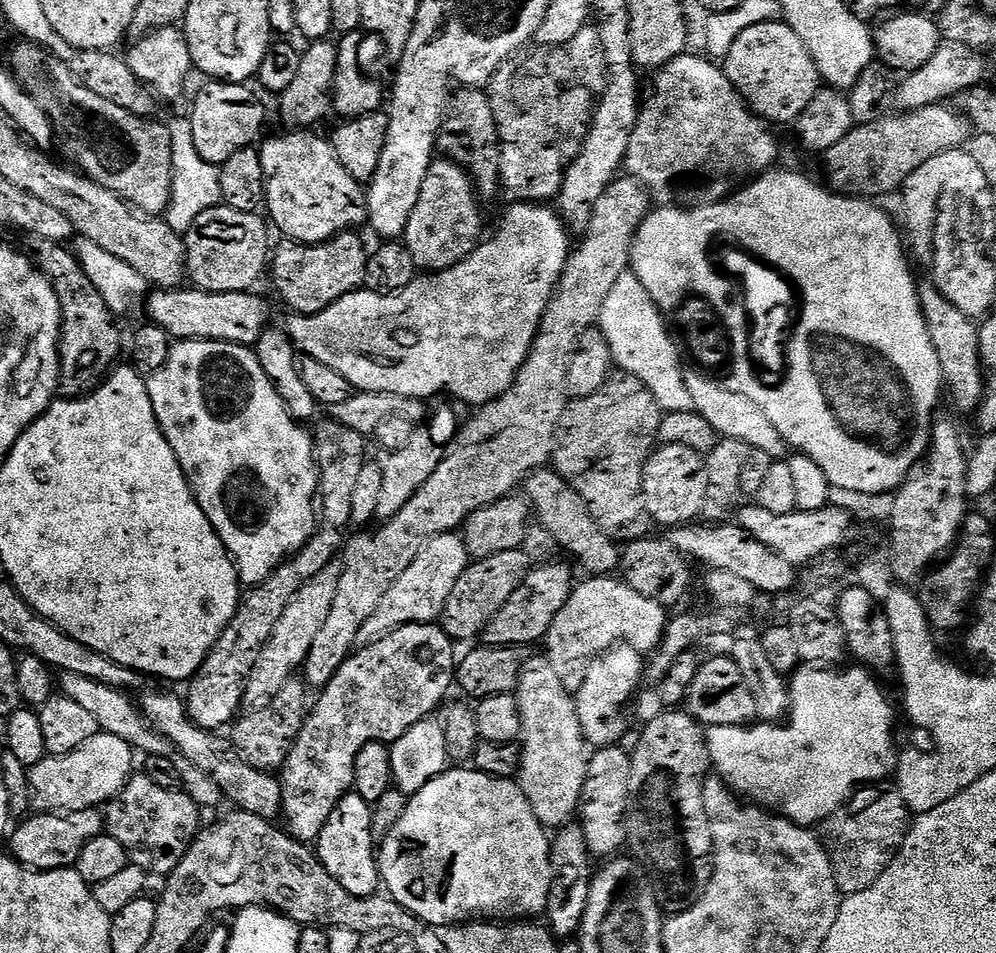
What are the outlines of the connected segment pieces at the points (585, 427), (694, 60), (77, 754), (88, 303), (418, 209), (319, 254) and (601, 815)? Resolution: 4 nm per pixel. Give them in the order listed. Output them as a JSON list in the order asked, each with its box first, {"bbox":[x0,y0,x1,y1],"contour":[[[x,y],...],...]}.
[{"bbox":[551,374,661,542],"contour":[[[616,374],[590,398],[567,404],[558,422],[551,467],[580,495],[587,515],[611,540],[631,542],[649,535],[650,520],[644,511],[640,483],[644,463],[654,451],[661,415],[640,381]]]},{"bbox":[623,56,776,206],"contour":[[[675,56],[655,73],[653,96],[643,101],[634,134],[630,134],[630,146],[624,155],[623,167],[626,172],[628,168],[627,175],[637,180],[660,206],[671,205],[675,196],[685,196],[688,199],[685,201],[696,206],[719,204],[731,196],[741,182],[755,178],[775,165],[772,163],[776,160],[776,140],[767,132],[769,129],[749,112],[726,78],[723,67],[701,56]]]},{"bbox":[27,731,134,814],"contour":[[[97,731],[96,736],[82,742],[82,746],[78,746],[78,750],[65,756],[45,758],[42,762],[38,762],[27,773],[28,788],[32,791],[32,804],[36,807],[33,809],[37,813],[58,812],[63,814],[107,805],[108,801],[116,797],[134,775],[131,756],[133,753],[124,751],[128,751],[124,741],[109,732]]]},{"bbox":[30,239,120,398],"contour":[[[33,239],[30,256],[41,272],[52,281],[52,289],[60,300],[60,387],[59,395],[64,398],[79,398],[94,391],[104,383],[104,377],[112,371],[120,356],[120,332],[116,329],[117,317],[106,306],[102,294],[90,282],[83,266],[77,260],[75,251],[68,252],[63,243],[55,244],[49,240]]]},{"bbox":[402,158,482,274],"contour":[[[443,158],[437,159],[433,163],[422,182],[422,188],[418,194],[414,210],[408,215],[402,237],[402,243],[407,248],[417,269],[428,274],[441,272],[458,262],[462,262],[478,247],[482,235],[480,236],[480,208],[476,205],[476,200],[478,201],[477,193],[474,191],[474,186],[463,168],[459,168],[457,164]]]},{"bbox":[270,231,369,316],"contour":[[[355,231],[344,232],[325,244],[298,244],[284,242],[280,249],[270,256],[270,276],[272,284],[280,295],[280,300],[289,313],[298,316],[313,316],[326,306],[338,302],[346,294],[364,288],[364,274],[369,249],[364,249]]]},{"bbox":[578,746,632,857],"contour":[[[620,746],[598,748],[588,756],[588,773],[580,795],[578,820],[584,829],[586,846],[593,857],[615,857],[626,844],[624,819],[628,809],[632,757],[622,749],[623,747]]]}]

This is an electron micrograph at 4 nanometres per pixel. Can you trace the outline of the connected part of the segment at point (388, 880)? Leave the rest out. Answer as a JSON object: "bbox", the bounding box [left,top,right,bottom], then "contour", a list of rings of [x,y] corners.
{"bbox":[378,766,552,930],"contour":[[[460,766],[457,772],[445,770],[433,778],[429,784],[424,784],[415,796],[409,799],[406,810],[398,822],[386,833],[378,844],[378,863],[380,865],[380,878],[387,895],[397,900],[411,915],[415,916],[421,925],[431,926],[443,930],[465,922],[524,922],[529,918],[540,918],[545,915],[552,881],[552,863],[548,857],[550,851],[549,833],[538,823],[528,799],[520,791],[519,783],[512,780],[495,780],[485,772],[469,770]]]}

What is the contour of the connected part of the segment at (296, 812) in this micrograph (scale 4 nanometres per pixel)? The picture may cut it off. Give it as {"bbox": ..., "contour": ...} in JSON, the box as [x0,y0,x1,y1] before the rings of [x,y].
{"bbox":[278,623,458,846],"contour":[[[439,623],[407,624],[378,642],[357,647],[348,660],[342,662],[305,715],[302,730],[278,776],[282,785],[282,820],[288,823],[287,835],[305,846],[315,842],[322,834],[322,826],[326,826],[326,818],[334,814],[334,806],[353,791],[354,762],[362,746],[391,746],[416,723],[429,719],[449,699],[448,691],[453,691],[458,663],[458,652],[452,648],[455,648],[454,641]]]}

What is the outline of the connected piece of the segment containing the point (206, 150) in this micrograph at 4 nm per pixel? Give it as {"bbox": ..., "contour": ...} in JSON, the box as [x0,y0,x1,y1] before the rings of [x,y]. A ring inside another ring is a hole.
{"bbox":[186,82,264,166],"contour":[[[208,82],[205,84],[208,85],[197,94],[196,101],[192,104],[192,117],[187,117],[186,123],[192,131],[194,150],[206,162],[219,166],[226,162],[226,158],[238,154],[238,150],[251,148],[261,139],[260,131],[264,128],[264,108],[256,101],[256,96],[248,89],[247,83]]]}

